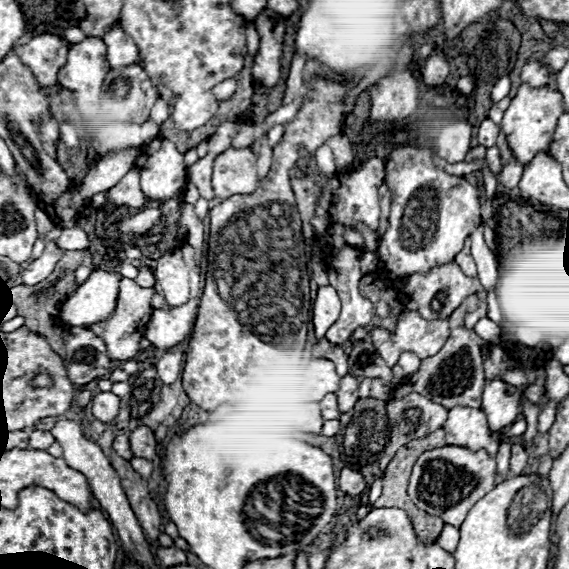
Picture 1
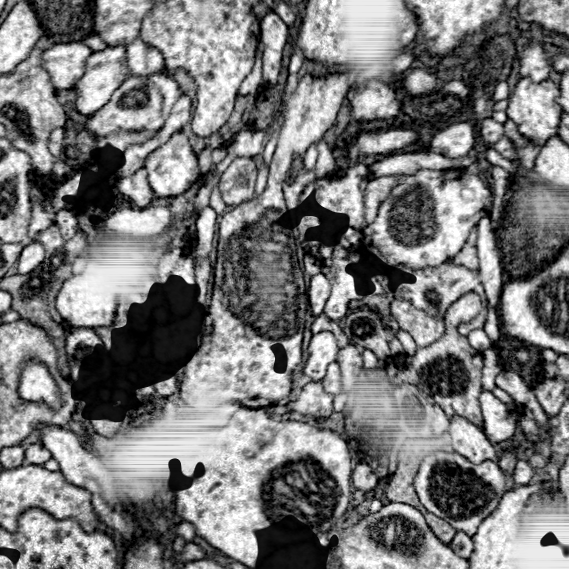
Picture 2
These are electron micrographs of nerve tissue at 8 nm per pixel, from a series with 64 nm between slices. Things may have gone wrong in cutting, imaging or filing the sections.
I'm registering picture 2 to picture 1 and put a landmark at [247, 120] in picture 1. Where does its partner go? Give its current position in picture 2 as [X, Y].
[253, 129]

